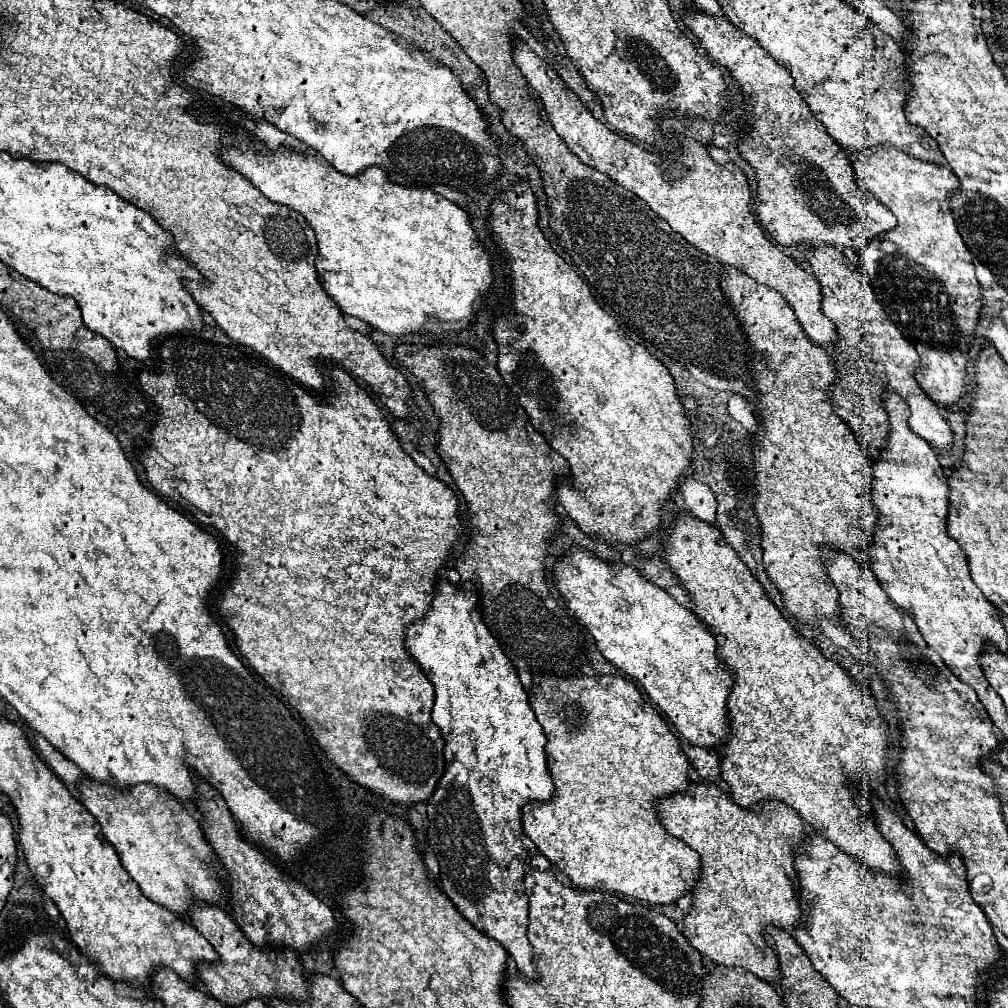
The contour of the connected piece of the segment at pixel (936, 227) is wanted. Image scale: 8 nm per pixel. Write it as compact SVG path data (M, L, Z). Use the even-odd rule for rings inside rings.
M870 147L866 151L852 155L852 169L856 173L858 187L870 191L880 199L898 219L898 225L880 237L874 237L860 251L862 269L870 275L872 289L888 319L904 333L904 337L916 347L920 355L920 369L916 371L916 381L924 393L942 409L956 409L958 401L966 395L968 381L968 351L974 341L974 329L980 323L982 311L982 293L976 279L976 269L972 255L964 245L954 217L950 213L950 197L958 191L958 177L942 165L932 165L920 159L914 159L906 153L900 153L894 147Z

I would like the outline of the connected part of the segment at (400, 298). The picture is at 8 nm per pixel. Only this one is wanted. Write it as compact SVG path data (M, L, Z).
M254 141L250 145L242 145L242 147L228 147L224 149L224 163L228 163L232 169L240 171L254 187L258 187L270 201L286 205L290 209L296 209L298 213L302 213L306 217L306 221L310 223L310 227L316 233L316 241L318 241L318 259L316 259L316 271L324 283L326 293L330 293L330 297L340 305L340 309L346 315L358 317L366 323L370 323L374 329L380 329L388 335L410 335L410 333L424 333L424 335L450 335L450 333L460 333L464 331L464 327L468 323L472 323L476 319L478 309L474 307L476 299L486 299L486 295L492 291L494 285L494 271L492 271L492 253L486 251L486 247L480 245L480 239L472 227L472 221L468 217L468 213L464 209L460 209L456 203L444 199L440 193L434 193L432 189L422 189L422 187L400 187L394 185L386 179L386 171L380 167L370 167L366 173L360 173L358 177L348 177L342 175L340 171L336 171L330 165L320 163L320 159L316 159L314 155L300 155L300 153L276 153L272 149L266 147L264 141Z

